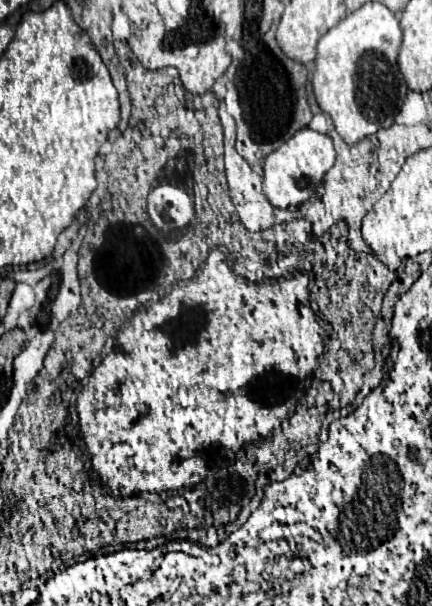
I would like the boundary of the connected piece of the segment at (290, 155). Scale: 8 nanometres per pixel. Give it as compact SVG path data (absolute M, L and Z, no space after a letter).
M300 128L290 140L286 140L278 150L264 160L264 196L276 208L292 208L304 204L320 186L324 174L334 164L334 146L330 136L314 132L310 128Z

